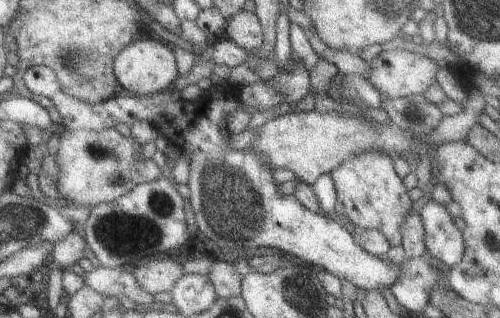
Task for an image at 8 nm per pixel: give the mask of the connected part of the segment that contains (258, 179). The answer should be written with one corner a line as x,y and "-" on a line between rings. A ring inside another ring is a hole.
49,67
29,68
23,73
22,82
30,93
51,99
51,104
59,114
61,118
60,125
64,126
64,130
100,131
101,129
112,128
114,123
124,123
129,126
130,123
135,123
135,121
147,121
158,129
158,133
169,144
187,153
190,157
189,178
186,183
189,188
189,198
187,200
195,215
197,230
207,240
209,239
215,245
219,245
223,252
237,252
237,247
271,247
279,249
284,254
299,258
299,261
303,264
321,267
324,273
349,281
356,289
379,290
387,288
395,283
397,277
401,275
401,267
397,265
397,262
390,263
386,256
376,257
358,248
352,239
352,235
347,233
339,223
328,218
327,215
307,211
303,205
299,205
290,195
277,193
278,184
271,177
272,169
264,166
259,155
255,155
253,151
247,151
245,148
235,150
225,147
225,141
231,137
231,134
227,131
227,121
229,121
227,117
229,117
229,113
237,110
241,103
247,106
248,109
261,109
268,103
274,106
284,101
281,95
275,95
273,90
267,91
268,88
265,88
262,84
253,83
253,85
239,86
234,90
229,85
226,85
224,89
212,85
201,97
191,102
183,101
181,98
170,99
169,91
165,91
149,95
149,97
113,95
111,99
108,98
89,105
81,103
73,97
63,95
57,85
58,81

